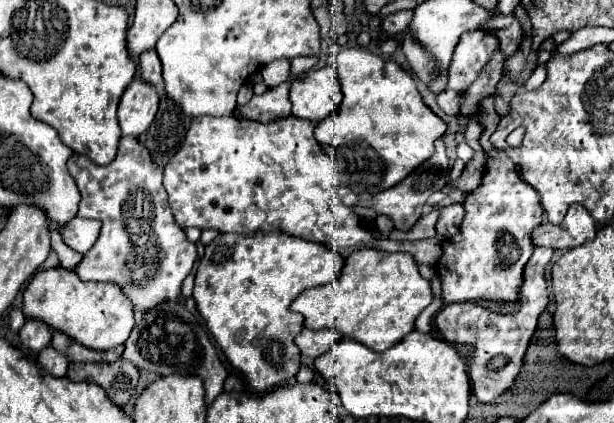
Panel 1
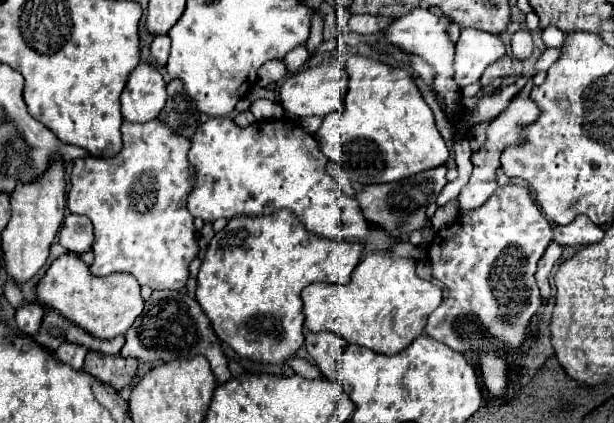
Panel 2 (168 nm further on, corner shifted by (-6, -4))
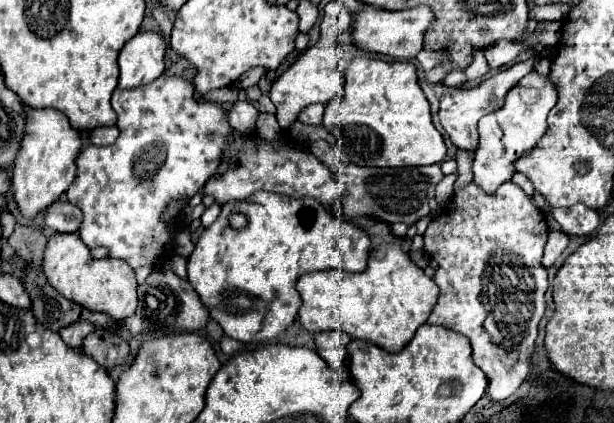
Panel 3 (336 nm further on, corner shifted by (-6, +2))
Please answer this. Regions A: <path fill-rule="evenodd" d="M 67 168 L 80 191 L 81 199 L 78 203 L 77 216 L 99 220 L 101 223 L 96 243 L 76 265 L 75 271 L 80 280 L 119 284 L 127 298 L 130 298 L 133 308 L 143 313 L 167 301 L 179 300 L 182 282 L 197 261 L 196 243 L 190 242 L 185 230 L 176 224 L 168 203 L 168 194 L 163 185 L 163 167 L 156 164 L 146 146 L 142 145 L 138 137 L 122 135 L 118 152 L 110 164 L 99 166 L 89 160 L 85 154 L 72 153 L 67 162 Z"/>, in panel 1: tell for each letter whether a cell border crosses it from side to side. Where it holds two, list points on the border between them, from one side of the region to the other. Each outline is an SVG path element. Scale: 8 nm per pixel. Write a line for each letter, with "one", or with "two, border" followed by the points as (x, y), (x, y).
A: one

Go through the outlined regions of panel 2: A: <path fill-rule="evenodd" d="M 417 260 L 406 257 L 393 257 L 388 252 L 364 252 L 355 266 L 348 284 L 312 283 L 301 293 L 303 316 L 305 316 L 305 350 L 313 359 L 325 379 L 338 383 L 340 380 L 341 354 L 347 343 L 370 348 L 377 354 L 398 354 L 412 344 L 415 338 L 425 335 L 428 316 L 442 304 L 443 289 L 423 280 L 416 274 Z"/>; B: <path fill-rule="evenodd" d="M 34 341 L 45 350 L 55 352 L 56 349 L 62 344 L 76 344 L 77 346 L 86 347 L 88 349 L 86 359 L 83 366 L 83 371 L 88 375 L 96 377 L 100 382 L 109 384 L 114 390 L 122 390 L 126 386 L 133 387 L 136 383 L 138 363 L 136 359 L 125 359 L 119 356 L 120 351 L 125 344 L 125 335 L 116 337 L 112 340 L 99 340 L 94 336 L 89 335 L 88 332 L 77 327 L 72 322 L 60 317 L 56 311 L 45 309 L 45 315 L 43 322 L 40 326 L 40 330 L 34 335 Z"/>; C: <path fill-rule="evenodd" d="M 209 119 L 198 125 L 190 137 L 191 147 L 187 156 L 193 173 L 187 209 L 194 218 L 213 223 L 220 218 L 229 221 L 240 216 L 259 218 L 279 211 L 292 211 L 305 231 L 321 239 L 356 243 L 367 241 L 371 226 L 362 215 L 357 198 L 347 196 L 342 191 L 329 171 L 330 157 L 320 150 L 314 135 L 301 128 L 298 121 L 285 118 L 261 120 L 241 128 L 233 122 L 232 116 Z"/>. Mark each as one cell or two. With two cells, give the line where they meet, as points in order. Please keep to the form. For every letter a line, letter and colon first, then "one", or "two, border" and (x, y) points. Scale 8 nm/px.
A: two, border (305, 332), (335, 331), (347, 342)
B: two, border (88, 351), (103, 354), (118, 355)
C: one

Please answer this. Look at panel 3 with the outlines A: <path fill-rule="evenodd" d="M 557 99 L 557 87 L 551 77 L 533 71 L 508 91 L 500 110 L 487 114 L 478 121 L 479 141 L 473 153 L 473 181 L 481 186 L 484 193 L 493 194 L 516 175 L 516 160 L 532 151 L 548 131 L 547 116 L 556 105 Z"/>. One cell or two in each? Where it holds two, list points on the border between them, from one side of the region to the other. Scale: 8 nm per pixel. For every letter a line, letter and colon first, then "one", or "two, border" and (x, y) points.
A: one

